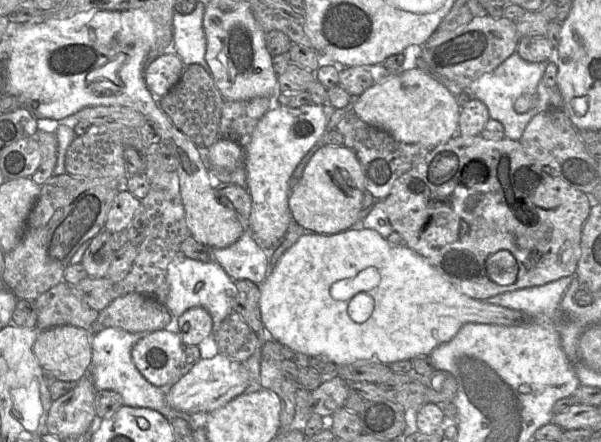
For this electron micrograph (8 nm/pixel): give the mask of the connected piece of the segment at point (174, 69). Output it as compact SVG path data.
M172 50L164 52L146 65L146 86L157 99L160 99L177 84L184 68L182 60Z

